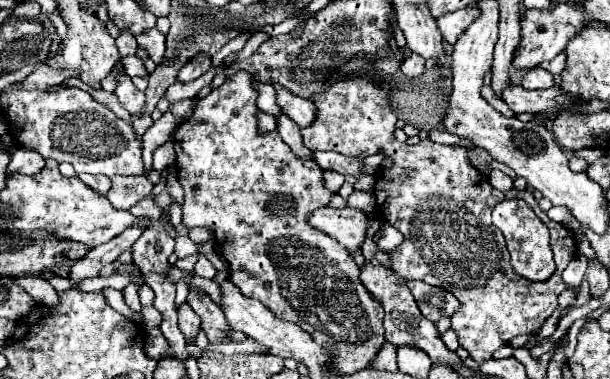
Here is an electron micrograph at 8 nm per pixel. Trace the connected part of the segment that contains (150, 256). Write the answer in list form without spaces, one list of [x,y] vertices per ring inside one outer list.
[[[152,222],[152,226],[148,226],[148,230],[144,230],[144,234],[134,242],[132,246],[132,256],[134,256],[134,264],[140,268],[140,272],[144,274],[146,284],[154,290],[156,298],[154,298],[154,308],[162,314],[162,324],[160,330],[164,334],[164,338],[168,340],[168,344],[174,348],[176,358],[180,362],[186,360],[188,352],[186,352],[186,338],[178,328],[178,318],[176,318],[176,304],[174,304],[174,296],[176,296],[176,284],[170,280],[170,268],[172,264],[168,262],[170,254],[174,252],[174,238],[166,232],[166,228],[160,222]]]

